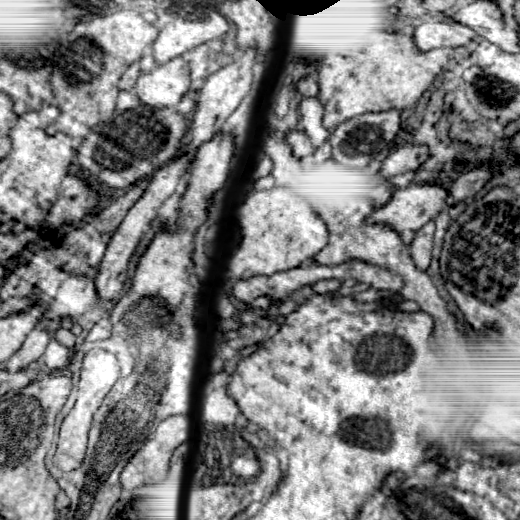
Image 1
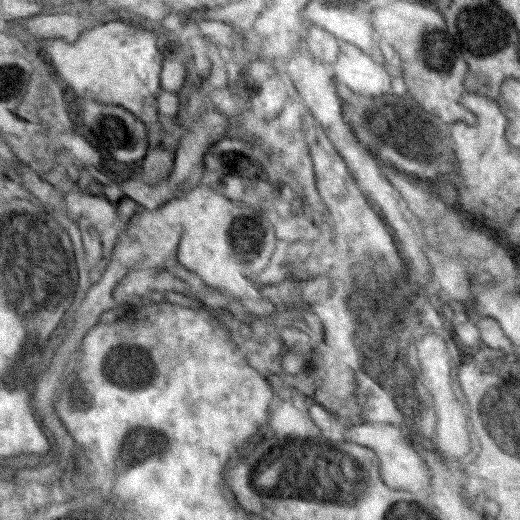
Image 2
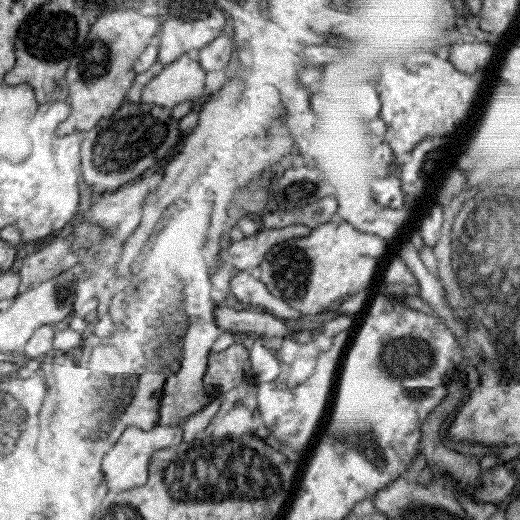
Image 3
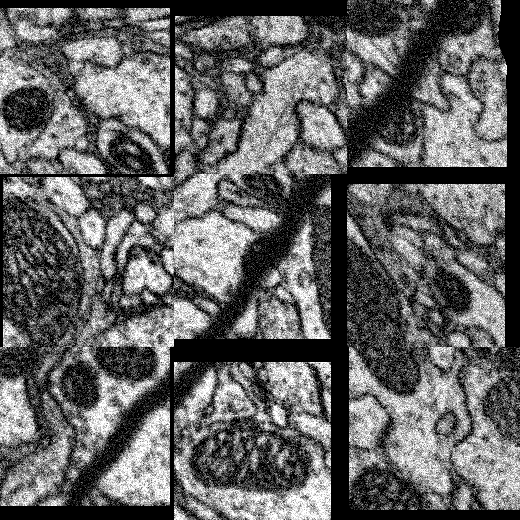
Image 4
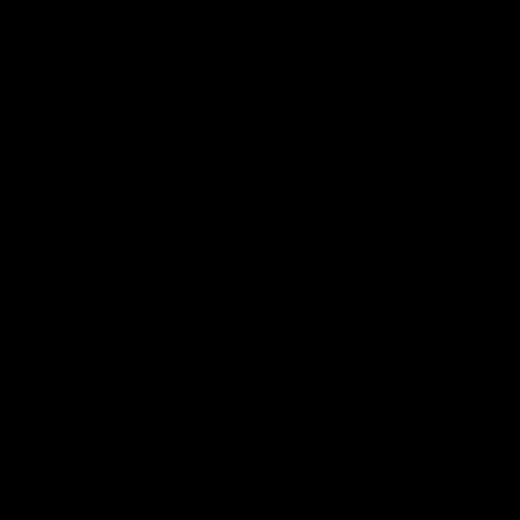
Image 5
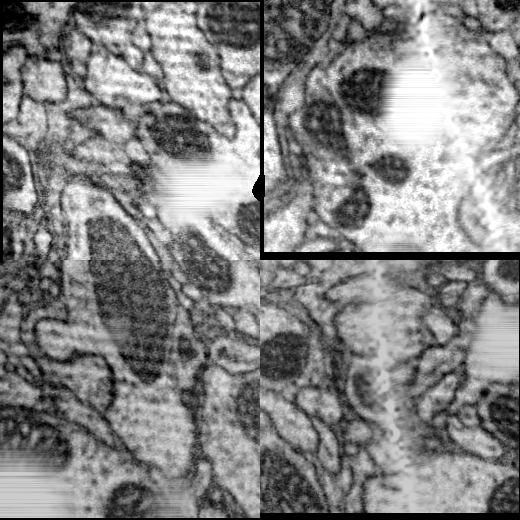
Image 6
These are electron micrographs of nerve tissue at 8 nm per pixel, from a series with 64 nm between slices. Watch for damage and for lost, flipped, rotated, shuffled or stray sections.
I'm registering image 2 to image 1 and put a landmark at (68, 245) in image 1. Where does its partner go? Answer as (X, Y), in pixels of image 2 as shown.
(457, 231)

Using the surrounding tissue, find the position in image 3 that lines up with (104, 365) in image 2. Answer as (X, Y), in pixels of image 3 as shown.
(429, 358)

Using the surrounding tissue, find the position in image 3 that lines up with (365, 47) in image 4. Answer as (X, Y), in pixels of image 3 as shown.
(195, 36)

